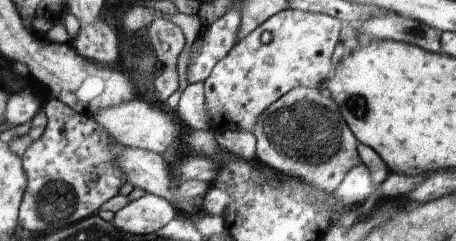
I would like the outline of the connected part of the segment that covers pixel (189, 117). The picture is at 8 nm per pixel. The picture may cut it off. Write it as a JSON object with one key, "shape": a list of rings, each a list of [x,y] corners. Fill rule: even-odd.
{"shape":[[[201,81],[188,84],[181,93],[175,116],[195,131],[213,132],[212,118],[204,95],[204,84]]]}

